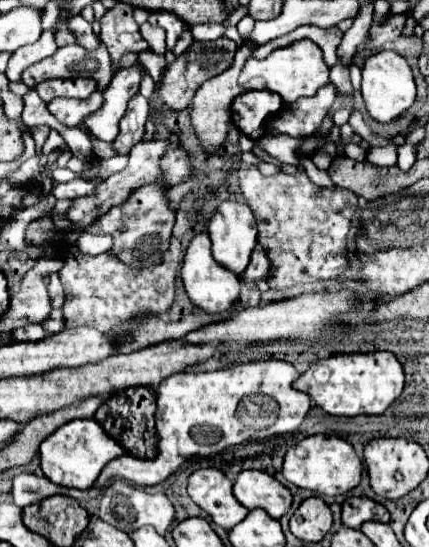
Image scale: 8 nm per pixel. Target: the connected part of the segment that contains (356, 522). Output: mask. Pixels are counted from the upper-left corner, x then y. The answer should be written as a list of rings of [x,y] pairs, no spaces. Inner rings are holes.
[[[350,496],[344,504],[342,504],[342,522],[348,526],[348,528],[360,528],[364,522],[368,520],[380,520],[384,518],[382,522],[386,522],[386,512],[380,504],[376,504],[374,500],[362,496],[362,498],[356,498],[356,496]]]

